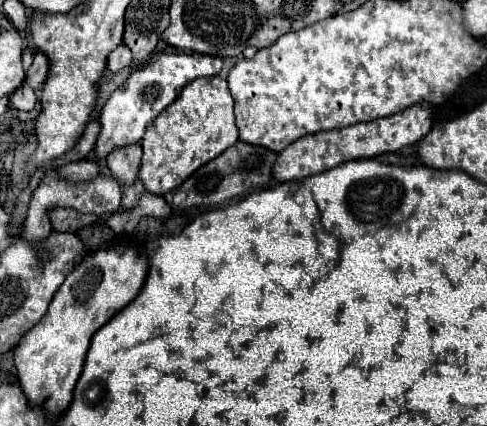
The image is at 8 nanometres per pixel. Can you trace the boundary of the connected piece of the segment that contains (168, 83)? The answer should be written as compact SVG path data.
M190 52L190 54L160 54L158 60L132 72L130 78L112 92L112 96L108 98L108 102L100 112L102 132L96 142L96 156L104 158L118 146L140 142L148 122L152 122L166 106L170 106L188 82L204 76L216 76L220 68L222 68L220 56Z

